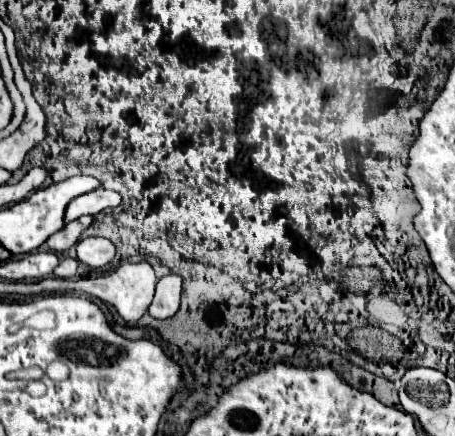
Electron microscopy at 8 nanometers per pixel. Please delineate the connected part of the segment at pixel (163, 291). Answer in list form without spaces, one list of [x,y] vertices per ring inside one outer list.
[[[169,273],[163,279],[159,279],[155,297],[147,313],[155,319],[169,319],[177,313],[179,299],[181,299],[181,277],[175,273]]]

